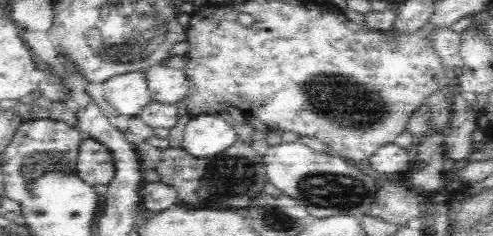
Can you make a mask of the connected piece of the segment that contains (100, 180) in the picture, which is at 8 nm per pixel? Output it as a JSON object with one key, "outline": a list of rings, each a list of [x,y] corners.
{"outline":[[[95,139],[82,140],[76,163],[77,175],[87,184],[107,185],[115,173],[111,152]]]}

